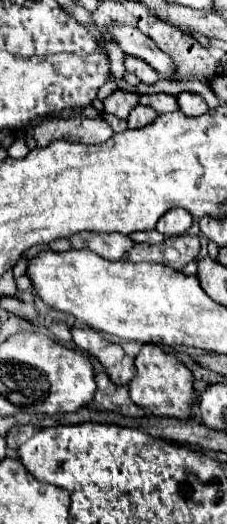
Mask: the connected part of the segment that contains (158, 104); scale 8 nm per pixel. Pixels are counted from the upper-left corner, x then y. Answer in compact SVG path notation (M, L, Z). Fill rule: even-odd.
M159 92L159 94L143 94L141 96L141 104L145 106L151 106L155 112L159 114L165 114L165 112L175 112L179 110L177 106L177 98L171 96L171 94L165 94L165 92Z

